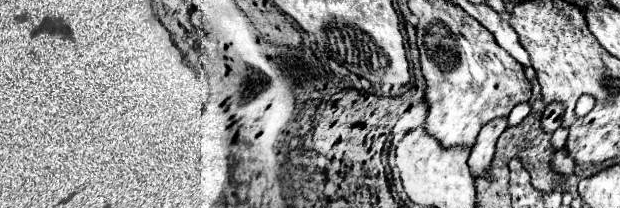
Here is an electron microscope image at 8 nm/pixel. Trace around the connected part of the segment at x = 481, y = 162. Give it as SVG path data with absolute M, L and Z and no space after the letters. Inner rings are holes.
M496 118L490 120L490 124L482 126L482 132L478 132L478 140L474 142L474 150L470 150L470 158L468 158L468 166L474 176L480 176L490 168L496 140L506 128L508 128L506 118Z

